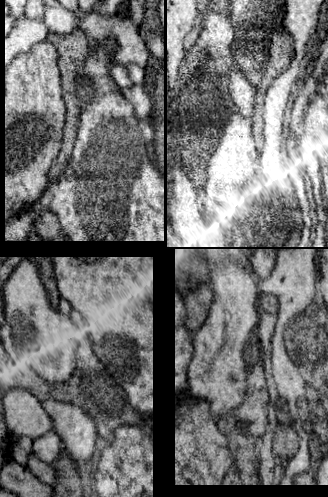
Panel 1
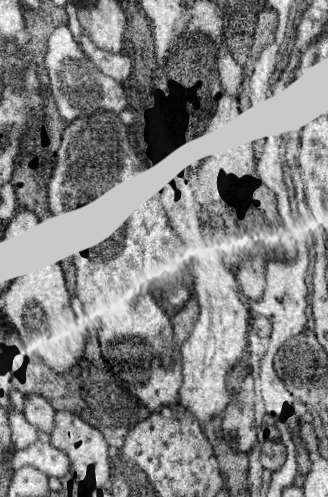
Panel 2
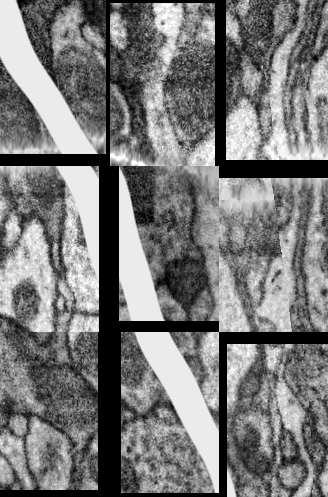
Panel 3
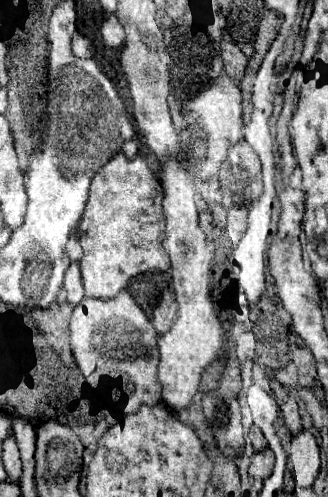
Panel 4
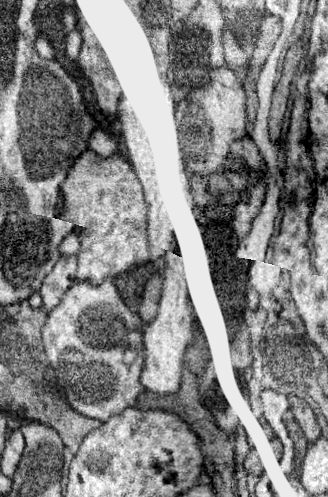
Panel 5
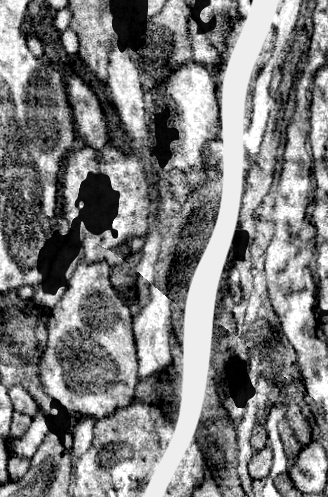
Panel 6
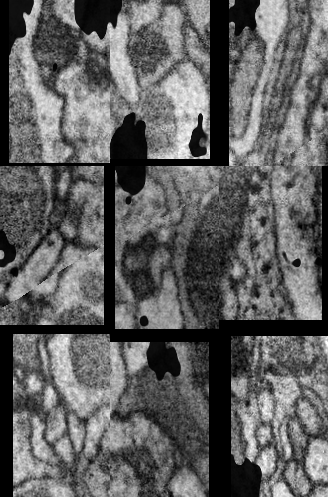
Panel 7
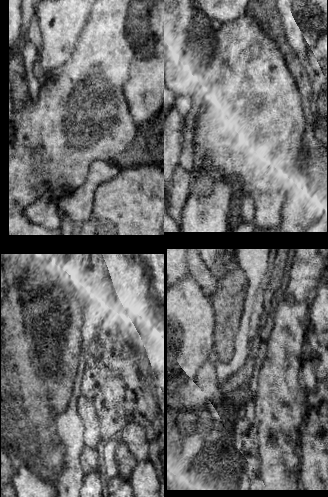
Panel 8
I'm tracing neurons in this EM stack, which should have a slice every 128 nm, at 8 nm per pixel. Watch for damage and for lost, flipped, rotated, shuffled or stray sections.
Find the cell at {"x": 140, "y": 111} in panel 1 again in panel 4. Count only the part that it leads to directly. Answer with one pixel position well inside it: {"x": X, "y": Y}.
{"x": 88, "y": 123}

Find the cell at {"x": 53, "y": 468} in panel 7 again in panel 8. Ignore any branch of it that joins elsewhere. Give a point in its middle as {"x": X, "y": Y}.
{"x": 82, "y": 116}

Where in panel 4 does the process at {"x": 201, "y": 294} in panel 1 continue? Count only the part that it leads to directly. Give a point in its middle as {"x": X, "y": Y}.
{"x": 167, "y": 312}

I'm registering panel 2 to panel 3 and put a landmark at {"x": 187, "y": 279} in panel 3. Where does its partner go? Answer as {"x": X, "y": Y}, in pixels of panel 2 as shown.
{"x": 165, "y": 286}

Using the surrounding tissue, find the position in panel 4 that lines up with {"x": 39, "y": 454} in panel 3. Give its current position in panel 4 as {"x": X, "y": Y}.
{"x": 54, "y": 456}

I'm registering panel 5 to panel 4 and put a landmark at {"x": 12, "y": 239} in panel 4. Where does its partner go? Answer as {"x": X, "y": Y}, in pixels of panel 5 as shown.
{"x": 0, "y": 239}

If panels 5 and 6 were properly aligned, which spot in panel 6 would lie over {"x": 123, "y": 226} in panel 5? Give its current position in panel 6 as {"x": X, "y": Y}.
{"x": 123, "y": 219}

